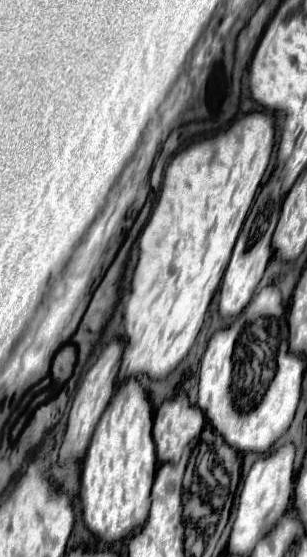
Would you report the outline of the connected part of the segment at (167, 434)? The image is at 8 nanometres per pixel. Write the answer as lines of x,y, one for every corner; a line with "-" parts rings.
184,392
164,400
154,414
154,444
158,462
178,462
186,444
204,428
204,414
192,406

